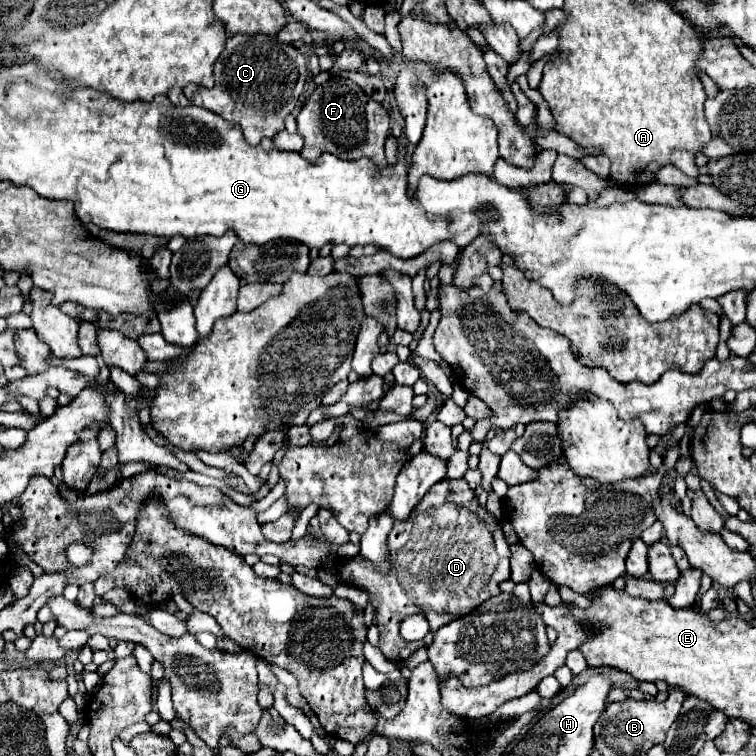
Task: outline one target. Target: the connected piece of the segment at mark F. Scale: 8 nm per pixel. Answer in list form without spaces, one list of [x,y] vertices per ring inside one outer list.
[[[333,76],[329,82],[317,86],[297,116],[297,130],[305,138],[301,156],[309,162],[315,162],[323,152],[331,152],[345,160],[365,156],[379,170],[387,166],[383,146],[389,130],[389,114],[349,78]]]

